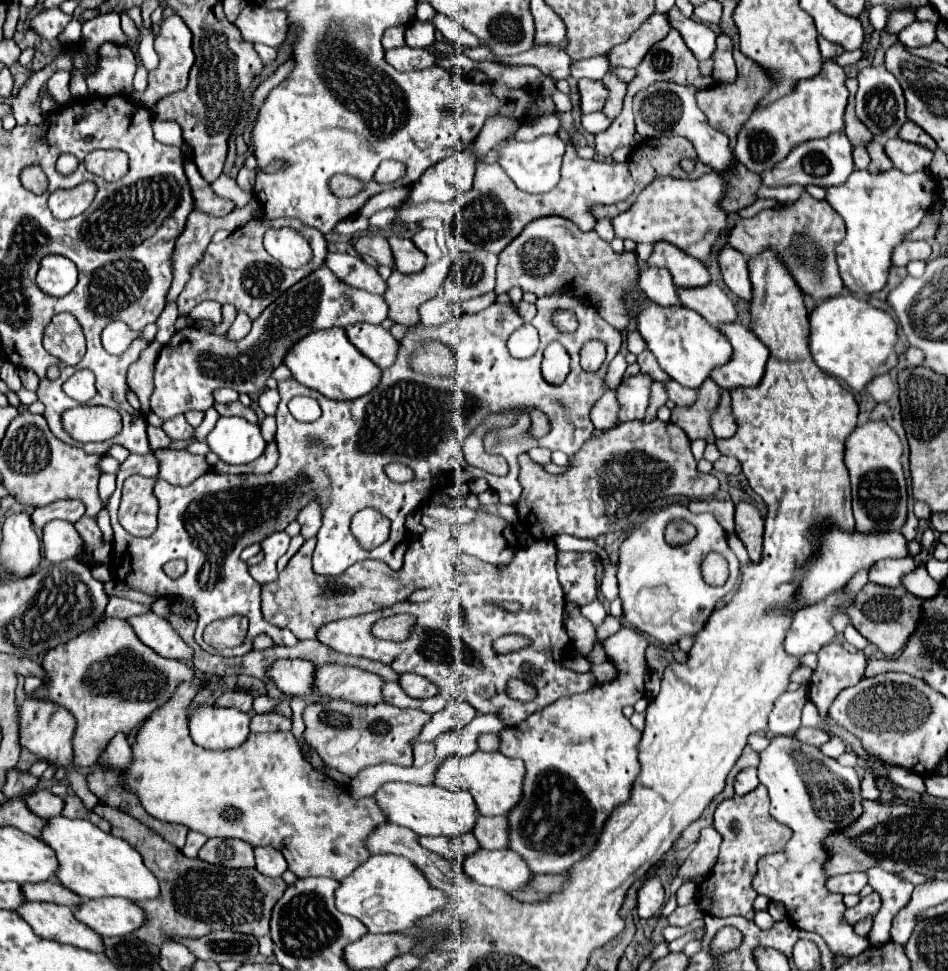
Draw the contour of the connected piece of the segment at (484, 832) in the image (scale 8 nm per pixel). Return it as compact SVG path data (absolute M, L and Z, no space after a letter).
M505 816L477 820L477 828L473 828L481 848L485 850L505 850L509 848L509 822Z

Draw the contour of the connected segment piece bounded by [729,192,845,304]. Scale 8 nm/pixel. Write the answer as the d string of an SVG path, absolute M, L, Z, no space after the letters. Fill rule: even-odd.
M807 192L795 204L785 204L779 208L763 210L753 218L741 220L729 236L729 246L745 256L761 254L763 250L773 250L779 254L781 262L791 272L795 284L803 294L811 296L815 304L835 298L843 292L843 280L839 276L839 266L835 258L835 246L845 238L845 224L837 212L827 204L827 200L815 200Z

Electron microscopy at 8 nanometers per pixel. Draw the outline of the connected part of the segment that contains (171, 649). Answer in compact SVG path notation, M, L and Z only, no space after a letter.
M155 612L131 616L127 618L127 622L133 626L139 640L149 648L153 648L157 654L165 658L185 660L185 662L191 660L193 650L181 640L181 636L173 630L173 626L165 618L157 616Z

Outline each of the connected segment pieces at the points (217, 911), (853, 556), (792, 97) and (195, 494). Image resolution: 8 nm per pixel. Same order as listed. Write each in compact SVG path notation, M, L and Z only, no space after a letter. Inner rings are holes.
M99 802L93 812L111 822L113 836L125 838L129 840L129 844L135 844L137 852L143 856L143 860L161 884L161 896L157 900L143 900L139 904L149 916L147 924L135 932L139 940L161 946L173 936L201 938L209 932L225 928L233 928L241 934L253 934L257 938L269 934L273 906L287 888L283 878L273 880L257 872L257 868L223 868L203 862L199 858L187 858L157 832L117 808Z
M829 528L823 536L821 536L821 552L817 554L817 558L811 562L811 568L805 574L805 580L801 584L801 592L799 592L799 606L809 606L815 604L817 600L823 600L829 592L843 588L853 574L863 568L863 566L871 566L881 558L909 558L909 548L907 548L907 540L901 532L885 532L885 536L861 536L857 532L853 534L841 534L837 528Z
M825 60L821 72L809 80L801 80L797 88L765 104L757 106L743 128L737 132L737 160L751 172L761 174L763 170L771 170L777 162L781 162L795 146L801 142L809 142L815 138L825 138L844 128L845 106L847 106L847 88L845 88L845 72L839 64Z
M553 292L553 296L543 296L541 298L541 302L539 302L539 312L537 312L537 316L533 318L533 322L531 324L535 324L535 328L539 330L539 336L541 336L541 344L539 344L539 350L531 356L531 358L527 358L527 360L519 360L519 358L513 358L511 354L509 354L509 350L507 350L507 340L509 340L509 336L519 328L519 326L523 326L523 318L519 316L519 312L517 312L517 308L513 306L513 304L501 304L501 302L493 302L489 308L485 308L485 310L481 310L481 312L477 312L477 314L461 314L459 318L453 318L453 320L449 320L447 324L443 324L441 328L425 328L423 324L417 324L417 326L413 326L411 328L411 332L401 340L401 352L399 352L399 356L397 356L397 362L395 362L395 366L393 368L387 368L387 370L383 370L383 380L381 380L381 384L373 390L373 392L369 392L367 396L363 396L363 398L357 398L357 400L347 400L347 402L337 402L337 400L329 400L329 398L325 398L323 394L319 394L317 390L311 390L311 388L307 388L307 386L303 386L303 384L299 384L297 380L285 380L285 382L279 382L279 394L281 394L281 404L279 404L279 408L277 408L277 414L275 414L275 418L277 418L277 436L275 436L275 440L277 440L277 446L279 446L279 462L277 462L277 466L269 472L269 474L253 474L253 478L251 478L251 474L217 474L217 472L209 472L209 474L203 474L201 478L197 478L193 484L189 484L189 486L185 486L185 488L181 488L181 486L173 486L173 484L169 484L169 482L165 482L165 480L157 480L157 484L155 484L155 488L153 488L153 494L155 494L155 498L159 500L159 526L157 526L157 530L149 536L149 538L137 538L137 536L131 536L131 534L127 534L127 530L119 524L119 520L117 520L117 510L119 510L119 502L121 502L121 488L123 488L123 482L129 478L129 476L133 476L133 474L141 474L141 476L153 476L153 474L157 474L157 458L153 456L153 454L145 454L145 456L139 456L139 454L129 454L129 458L119 466L119 472L117 472L117 490L111 494L111 498L109 498L109 502L111 502L111 508L109 508L109 502L107 502L107 510L109 510L109 516L111 516L111 526L113 526L113 530L115 530L115 546L113 546L113 552L115 552L115 548L121 548L123 552L121 552L121 566L117 566L117 578L119 580L123 580L129 588L137 588L137 590L141 590L141 592L149 592L151 596L183 596L183 598L187 598L187 600L191 600L193 604L195 604L195 608L197 608L197 616L199 616L199 626L197 626L197 632L195 632L195 640L197 640L197 644L203 648L203 650L207 650L209 654L221 654L221 656L243 656L245 652L249 652L251 648L253 648L253 638L257 636L257 634L269 634L273 640L275 640L275 644L277 646L295 646L299 640L289 632L289 630L281 630L281 628L275 628L273 624L267 624L265 620L263 620L263 614L261 614L261 584L257 584L255 580L251 582L251 580L247 580L249 578L249 566L247 566L247 562L243 562L239 556L241 556L241 552L243 552L243 548L245 546L249 546L249 544L253 544L253 542L261 542L261 540L265 540L267 536L271 536L273 532L279 532L279 530L285 530L285 526L287 524L291 524L295 518L297 518L297 512L301 512L301 508L305 508L311 500L319 500L319 506L321 506L321 514L323 514L323 528L321 528L321 532L319 532L319 544L317 544L317 548L315 548L315 556L313 556L313 566L315 566L315 572L317 574L321 574L321 576L339 576L339 574L343 574L349 566L353 566L357 560L365 560L365 558L375 558L375 560L381 560L381 562L385 562L385 564L389 564L389 568L393 568L393 570L399 570L401 566L403 566L403 560L401 558L395 558L393 556L393 550L407 538L407 530L405 530L405 518L407 518L407 514L409 512L413 512L413 510L417 510L421 504L425 504L425 500L427 500L427 490L431 490L431 486L434 485L434 490L430 493L433 493L435 490L442 489L444 486L449 484L453 484L452 482L469 482L469 480L473 480L473 478L485 478L487 482L489 482L489 486L499 494L499 500L503 502L503 504L509 504L509 506L513 506L515 508L515 504L517 504L517 496L521 496L522 488L518 480L519 473L519 464L518 458L519 454L525 454L525 452L529 452L531 448L547 448L547 450L561 450L561 452L565 452L565 454L575 454L578 452L585 441L590 438L595 429L593 423L591 423L590 411L593 408L593 404L603 396L603 392L607 390L607 386L605 386L605 372L597 372L599 376L593 376L593 374L589 374L589 372L585 372L585 370L581 370L581 366L579 366L579 348L581 348L581 344L585 344L585 340L591 340L591 338L599 338L599 340L603 340L605 344L607 344L607 350L609 350L609 362L613 360L613 356L617 354L617 350L619 350L619 346L621 346L621 332L619 330L615 330L611 324L607 324L597 312L593 312L593 308L589 308L589 304L581 304L579 300L573 300L571 296L565 296L565 294L561 294L561 292ZM557 310L573 310L575 312L575 316L577 316L577 322L579 322L579 328L575 330L575 332L561 332L561 330L557 330L555 328L555 324L551 322L551 318L553 318L553 314L557 312ZM425 340L439 340L441 344L447 344L449 348L453 348L453 354L457 356L457 358L461 358L461 368L453 374L453 376L449 376L449 378L439 378L439 376L421 376L419 372L413 372L413 368L411 368L411 354L425 342ZM549 340L559 340L563 346L565 346L565 350L569 352L569 356L571 356L571 372L569 372L569 376L567 376L567 380L563 382L563 384L559 384L559 386L555 386L555 384L549 384L549 382L545 382L545 378L541 376L541 358L543 358L543 350L545 350L545 346L547 346L547 342ZM299 394L305 394L305 396L311 396L311 398L315 398L319 404L321 404L321 410L323 410L323 414L321 414L321 418L319 420L315 420L315 422L299 422L299 420L295 420L293 416L291 416L291 412L289 412L289 408L287 408L287 402L293 398L293 396L299 396ZM525 408L539 408L547 418L549 418L549 424L551 424L551 432L549 434L545 434L543 438L529 438L525 432L529 430L529 426L531 426L531 416L527 414L527 410ZM495 412L513 412L513 414L517 414L517 420L515 420L515 424L513 424L513 432L501 432L501 430L497 430L497 432L487 432L485 434L485 448L487 448L487 452L491 452L491 454L499 454L499 456L503 456L505 460L507 460L507 464L509 464L509 474L507 476L493 476L493 474L487 474L487 472L483 472L483 470L477 470L477 468L471 468L467 462L465 462L465 456L463 456L463 440L469 436L469 434L473 434L473 430L481 424L481 422L485 422L485 418L489 416L489 414L495 414ZM313 440L317 440L317 444L313 446L311 442ZM389 462L401 462L401 464L407 464L409 468L413 468L415 470L415 480L413 482L405 482L405 484L397 484L397 482L391 482L387 476L385 476L385 472L383 472L383 468L389 464ZM363 508L375 508L375 510L379 510L383 516L387 516L389 520L391 520L391 534L389 534L389 538L381 544L381 546L377 546L377 548L373 548L373 550L365 550L365 548L361 548L359 546L359 542L357 542L357 538L351 534L351 518L359 512L359 510L363 510ZM173 558L183 558L183 560L187 560L187 572L179 578L179 580L165 580L165 574L161 574L161 566L167 562L167 560L173 560ZM231 614L245 614L247 618L249 618L249 634L247 634L247 638L243 640L243 644L241 646L235 646L235 648L227 648L227 650L215 650L213 646L207 646L205 642L203 642L203 630L205 630L205 626L209 626L213 620L219 620L219 618L227 618L227 616L231 616Z

